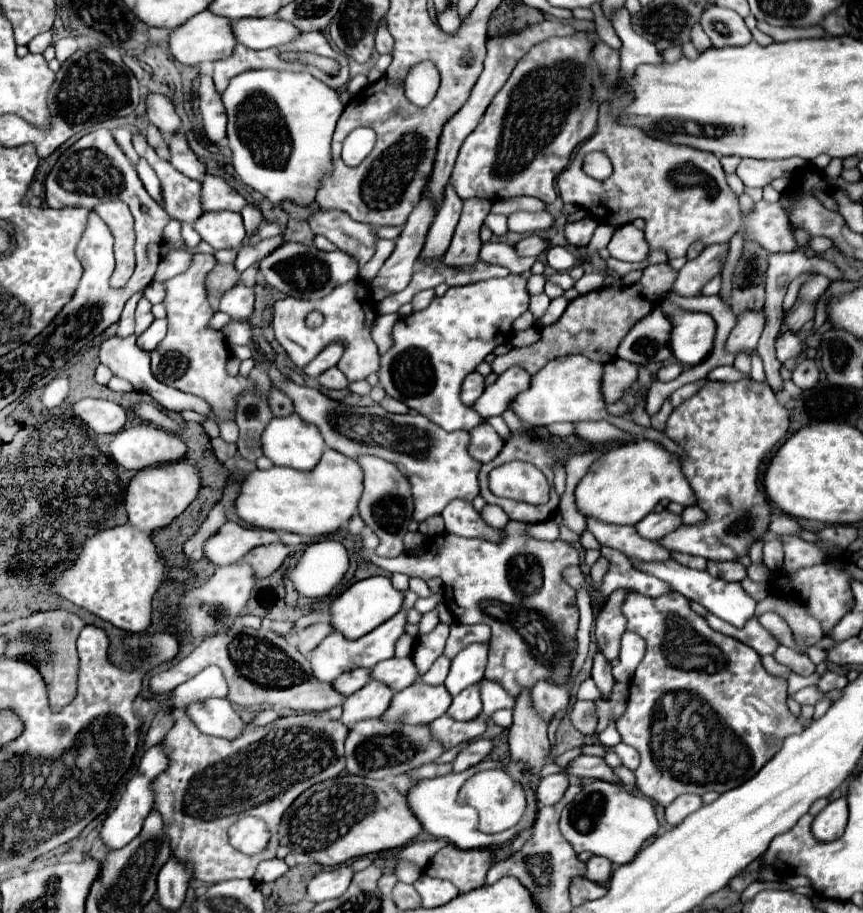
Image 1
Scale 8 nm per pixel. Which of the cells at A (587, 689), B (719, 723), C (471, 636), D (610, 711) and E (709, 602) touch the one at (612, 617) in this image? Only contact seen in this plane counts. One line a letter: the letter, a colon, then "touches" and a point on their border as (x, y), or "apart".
A: apart
B: touches (622, 612)
C: apart
D: apart
E: apart

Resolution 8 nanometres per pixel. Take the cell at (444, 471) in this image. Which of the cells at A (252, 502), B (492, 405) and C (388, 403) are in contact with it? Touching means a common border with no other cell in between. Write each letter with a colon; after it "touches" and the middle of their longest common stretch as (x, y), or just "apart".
A: touches (341, 453)
B: apart
C: touches (392, 412)

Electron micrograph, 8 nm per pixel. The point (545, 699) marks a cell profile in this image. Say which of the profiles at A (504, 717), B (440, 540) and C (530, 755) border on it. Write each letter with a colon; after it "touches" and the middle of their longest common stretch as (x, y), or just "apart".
A: apart
B: touches (550, 681)
C: touches (535, 707)

